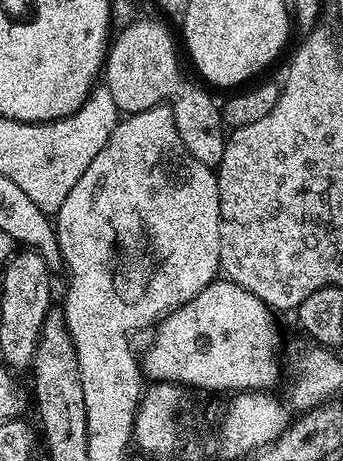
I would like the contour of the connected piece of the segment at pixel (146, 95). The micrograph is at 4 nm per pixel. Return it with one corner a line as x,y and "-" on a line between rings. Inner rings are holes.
137,17
119,31
117,38
115,35
111,39
102,71
103,85
107,86
119,113
124,116
170,100
182,144
186,144
190,156
194,156
194,160
202,160
202,164
207,166
219,167
226,141
226,123
221,107
218,102
216,106
207,89
199,90
196,86
183,86
180,83
180,62
172,47
172,34
163,26
165,23
160,22

